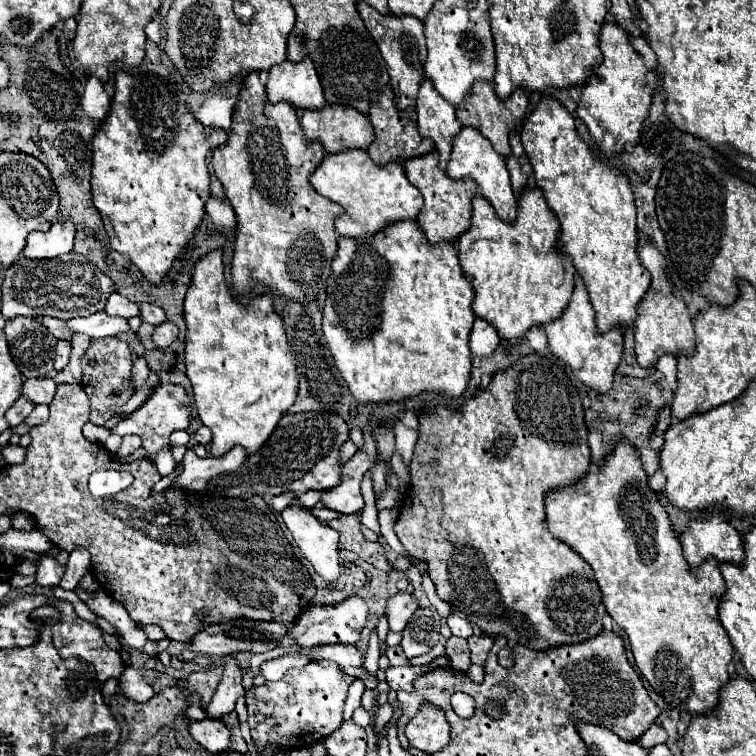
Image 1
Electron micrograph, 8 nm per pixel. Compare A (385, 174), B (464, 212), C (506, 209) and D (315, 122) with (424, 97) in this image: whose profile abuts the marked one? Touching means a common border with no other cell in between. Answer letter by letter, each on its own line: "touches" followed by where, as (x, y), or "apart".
A: apart
B: touches (437, 162)
C: touches (451, 148)
D: apart

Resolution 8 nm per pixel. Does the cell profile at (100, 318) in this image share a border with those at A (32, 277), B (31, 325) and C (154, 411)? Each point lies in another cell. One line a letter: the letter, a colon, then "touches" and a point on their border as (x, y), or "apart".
A: touches (85, 316)
B: apart
C: apart

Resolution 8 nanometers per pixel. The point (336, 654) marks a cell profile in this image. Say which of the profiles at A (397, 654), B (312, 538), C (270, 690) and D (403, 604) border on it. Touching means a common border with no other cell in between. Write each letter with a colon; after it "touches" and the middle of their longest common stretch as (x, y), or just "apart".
A: apart
B: apart
C: touches (337, 664)
D: apart

